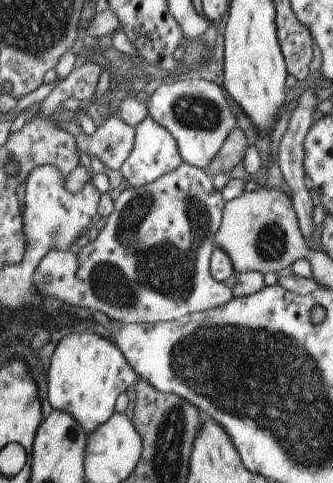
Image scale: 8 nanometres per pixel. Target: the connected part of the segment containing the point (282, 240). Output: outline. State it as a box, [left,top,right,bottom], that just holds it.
[214,186,307,273]

